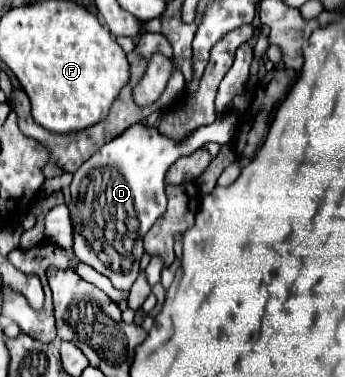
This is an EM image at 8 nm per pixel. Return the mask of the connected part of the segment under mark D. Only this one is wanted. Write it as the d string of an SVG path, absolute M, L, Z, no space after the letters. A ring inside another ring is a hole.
M225 112L225 114L221 114L213 124L209 124L209 126L199 126L195 132L191 132L191 134L187 134L185 138L180 142L175 142L173 138L169 138L169 136L163 136L163 134L159 134L159 130L155 128L155 126L143 126L141 122L139 124L133 124L133 126L129 126L129 130L125 130L121 136L117 136L117 138L113 138L111 142L107 142L105 146L101 146L101 150L97 150L75 174L73 174L73 182L71 182L71 204L69 204L69 210L71 210L71 218L73 218L73 226L75 226L75 244L73 244L73 252L77 254L77 258L81 260L81 262L85 262L85 264L89 264L89 266L93 266L99 274L103 274L103 276L107 276L111 282L113 282L113 286L117 288L117 290L123 290L123 292L129 292L131 290L131 284L137 280L137 274L139 274L139 258L141 258L141 252L143 252L143 248L141 246L133 246L133 234L137 234L135 238L135 242L141 242L141 238L147 234L147 230L155 224L155 220L159 218L159 216L163 216L163 212L165 212L165 208L167 208L167 198L165 198L165 182L163 182L163 176L165 176L165 172L169 170L169 166L175 162L175 160L179 160L181 156L189 156L189 154L193 154L195 150L201 148L203 144L207 144L207 142L217 142L217 144L227 144L231 138L233 138L233 130L235 130L235 122L237 122L237 116L233 114L233 112ZM121 246L133 246L131 250L129 250L129 254L131 254L131 258L133 258L133 262L131 262L131 268L129 270L119 270L119 272L115 272L115 270L111 270L111 266L121 266L121 254L125 254L125 250L121 250Z

